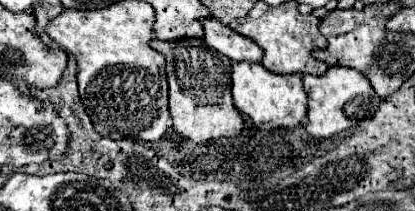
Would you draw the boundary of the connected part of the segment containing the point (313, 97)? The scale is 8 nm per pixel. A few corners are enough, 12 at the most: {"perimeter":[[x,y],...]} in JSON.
{"perimeter":[[358,70],[302,76],[306,130],[330,138],[370,118],[380,98]]}

